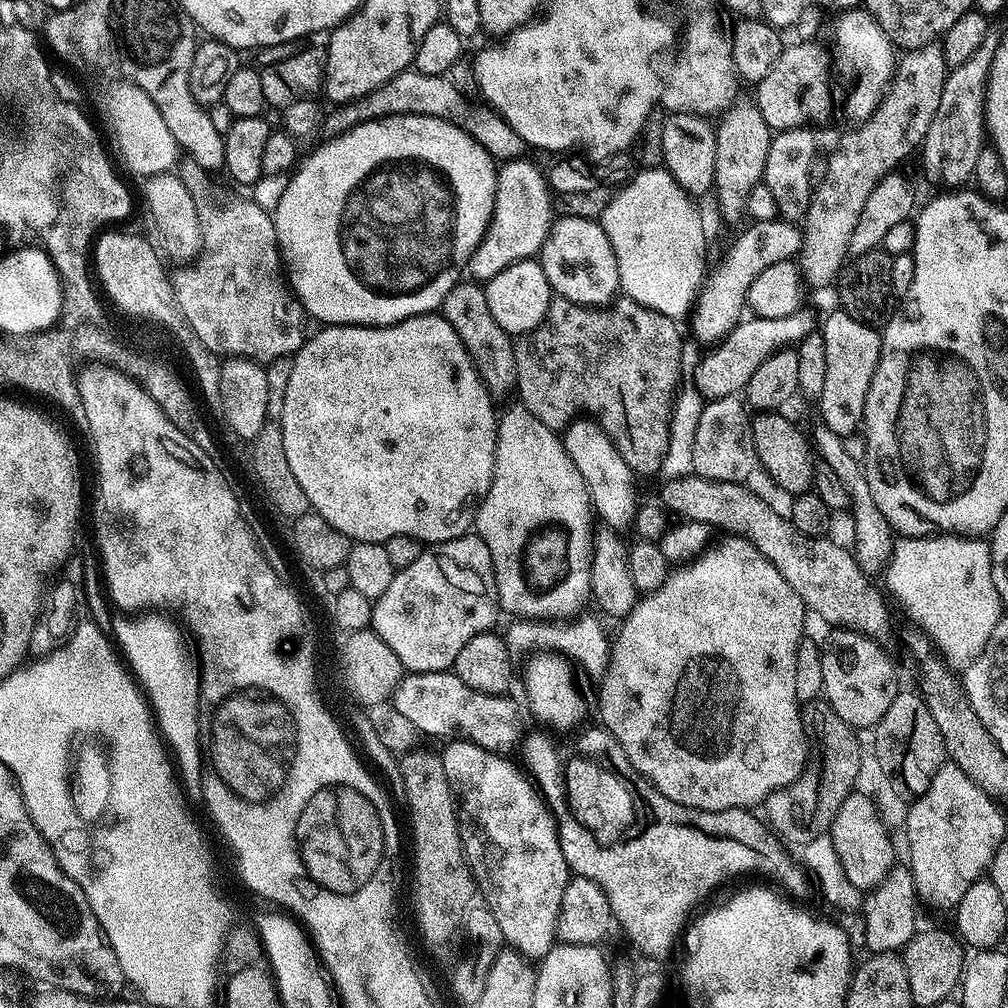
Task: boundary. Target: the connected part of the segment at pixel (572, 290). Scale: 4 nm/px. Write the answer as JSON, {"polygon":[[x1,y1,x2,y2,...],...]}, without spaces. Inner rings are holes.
{"polygon":[[560,216,553,219,538,259,553,293,561,300,603,306,617,295,620,282,618,263,601,221,587,216]]}

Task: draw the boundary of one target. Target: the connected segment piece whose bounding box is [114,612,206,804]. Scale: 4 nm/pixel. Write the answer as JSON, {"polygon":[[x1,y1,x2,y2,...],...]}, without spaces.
{"polygon":[[148,612,139,616,142,617,136,621,128,616,116,619,114,638,118,644,122,644,120,648,123,657,135,679,145,690,157,729,174,755,178,778,187,801,200,804,204,801,206,768,200,745,199,663,193,651,191,654,184,640,185,633,182,628,178,628,179,623,175,619,160,612]]}

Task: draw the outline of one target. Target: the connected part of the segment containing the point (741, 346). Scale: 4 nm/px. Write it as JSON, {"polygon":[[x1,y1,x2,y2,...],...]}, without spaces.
{"polygon":[[802,306,794,314,786,314,786,318,762,318,752,316,741,319,736,329,729,332,719,344,711,349,712,352,696,368,694,383,705,401,726,398,743,393,744,388,750,382,754,370,766,362,775,352,781,352,784,348,792,348,799,344,802,338,806,338,812,332,817,331,818,316]]}

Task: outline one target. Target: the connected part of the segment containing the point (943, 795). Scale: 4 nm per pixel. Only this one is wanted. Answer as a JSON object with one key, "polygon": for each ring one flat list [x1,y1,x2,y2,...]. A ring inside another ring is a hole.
{"polygon":[[946,762,934,774,930,786,921,796,915,797,908,808,908,817,904,824,908,827,908,857,907,863,912,870,912,877,916,883,916,894,932,908,955,909,958,902,962,902,962,894,970,890,975,880,981,879,991,869,994,854,1005,843,1004,816,999,812,997,801,981,790,958,766]]}

